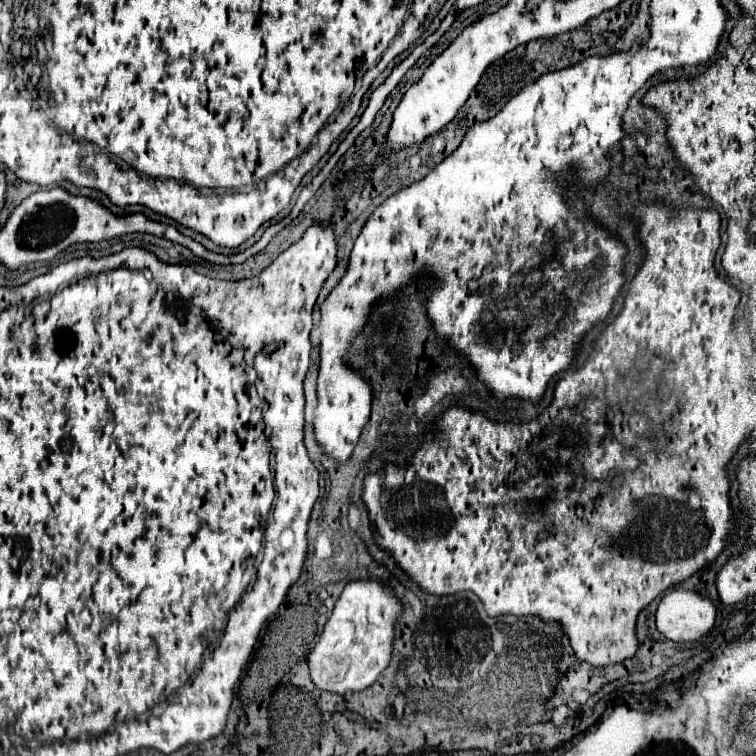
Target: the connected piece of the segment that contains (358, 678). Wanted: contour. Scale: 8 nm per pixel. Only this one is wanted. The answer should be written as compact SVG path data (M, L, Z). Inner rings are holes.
M350 581L338 597L332 615L306 655L312 683L330 693L346 695L370 687L390 661L394 625L402 615L400 601L380 581Z

